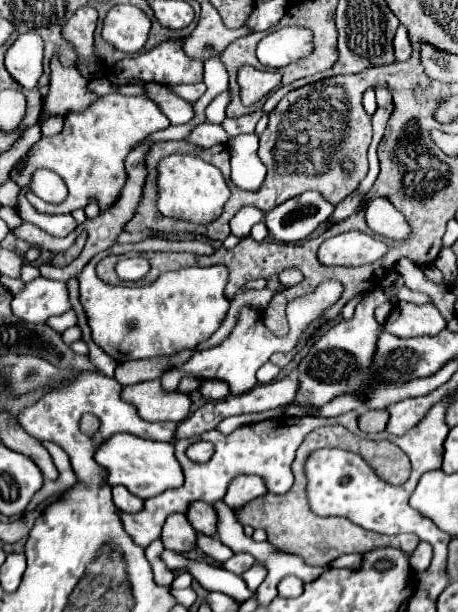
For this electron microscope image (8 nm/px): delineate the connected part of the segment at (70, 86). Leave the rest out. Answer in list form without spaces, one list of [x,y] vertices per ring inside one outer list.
[[[51,62],[51,90],[43,100],[43,110],[53,116],[65,116],[69,112],[83,112],[99,96],[85,90],[87,80],[75,70],[65,68],[59,62]]]

